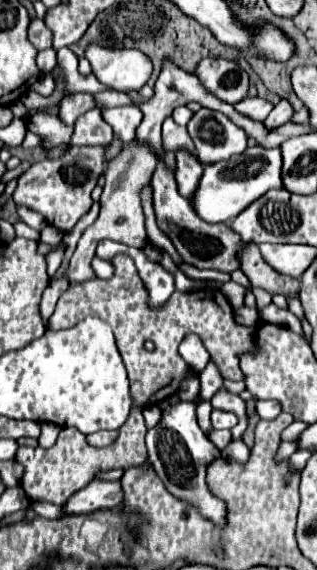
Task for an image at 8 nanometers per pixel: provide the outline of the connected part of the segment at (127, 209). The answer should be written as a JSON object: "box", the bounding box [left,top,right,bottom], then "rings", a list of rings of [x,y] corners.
{"box":[41,142,157,320],"rings":[[[137,142],[123,146],[123,150],[117,154],[117,158],[113,158],[113,162],[109,164],[109,170],[105,172],[105,188],[103,188],[101,210],[99,210],[97,220],[83,232],[83,236],[81,236],[81,240],[79,240],[79,244],[77,244],[77,248],[69,260],[65,278],[49,282],[49,286],[43,292],[43,300],[41,300],[43,320],[51,318],[59,296],[71,284],[95,278],[95,274],[91,270],[91,258],[95,256],[95,248],[97,248],[99,240],[111,238],[111,240],[117,240],[117,242],[123,242],[129,246],[137,246],[137,248],[143,248],[147,244],[145,214],[141,210],[141,190],[149,184],[149,178],[151,178],[155,166],[157,166],[157,154],[147,144],[137,144]]]}

